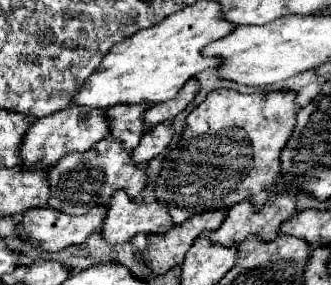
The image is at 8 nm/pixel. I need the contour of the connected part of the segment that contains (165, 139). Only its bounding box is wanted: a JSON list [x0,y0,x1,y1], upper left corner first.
[132,124,174,164]

